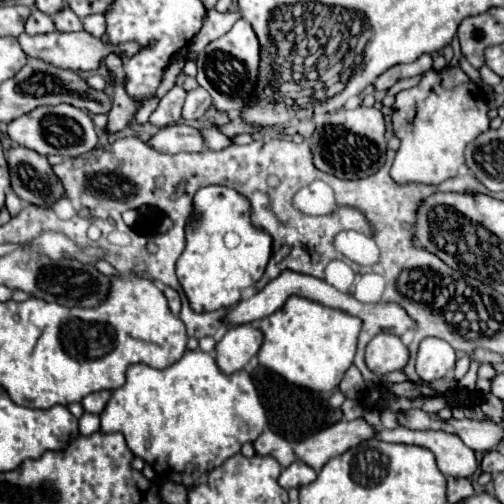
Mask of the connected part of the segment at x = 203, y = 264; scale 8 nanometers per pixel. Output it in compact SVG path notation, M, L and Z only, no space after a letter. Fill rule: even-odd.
M228 186L200 188L194 196L194 218L186 232L186 250L182 252L182 256L176 262L176 276L190 302L190 308L194 312L212 312L212 310L220 310L220 308L230 308L236 302L240 302L242 292L262 278L264 268L270 258L270 248L272 248L272 238L264 230L252 226L248 200L244 200L244 196L240 196L236 190L232 190ZM230 236L238 238L236 244L232 244L232 246L228 242Z

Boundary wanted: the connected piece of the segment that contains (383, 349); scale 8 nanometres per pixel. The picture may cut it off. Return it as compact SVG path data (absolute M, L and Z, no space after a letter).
M378 334L366 346L366 366L376 374L384 376L396 370L402 370L408 362L408 348L398 336Z

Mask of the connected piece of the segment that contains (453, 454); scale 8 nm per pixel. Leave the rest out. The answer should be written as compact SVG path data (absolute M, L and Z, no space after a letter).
M394 428L394 430L380 430L378 438L384 442L398 442L398 444L414 444L428 448L436 456L436 464L444 476L464 476L470 478L476 468L474 452L454 434L446 432L420 432L408 428Z

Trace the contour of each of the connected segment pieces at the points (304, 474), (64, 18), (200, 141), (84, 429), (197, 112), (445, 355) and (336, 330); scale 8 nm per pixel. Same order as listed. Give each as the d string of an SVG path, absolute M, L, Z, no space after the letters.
M294 460L288 468L282 470L282 474L278 478L278 484L282 488L290 490L290 488L300 488L304 484L310 484L314 480L316 480L316 472L308 464L304 464L302 460Z
M68 6L54 16L54 24L58 32L80 32L82 30L82 20Z
M172 124L162 128L156 136L150 138L152 148L158 152L178 154L178 152L202 152L206 148L206 138L200 128L188 124Z
M84 414L80 418L80 434L82 436L92 436L100 428L100 416L98 414Z
M196 88L196 90L188 92L188 96L186 96L186 102L182 108L182 118L198 120L210 106L212 106L212 98L208 96L208 92L204 92L204 88Z
M424 338L416 354L416 372L422 382L432 382L444 378L456 362L456 352L444 340Z
M292 296L280 310L258 322L264 334L264 344L258 352L260 364L280 374L290 384L306 386L316 392L330 392L340 384L344 372L354 362L360 326L362 322L356 316Z

